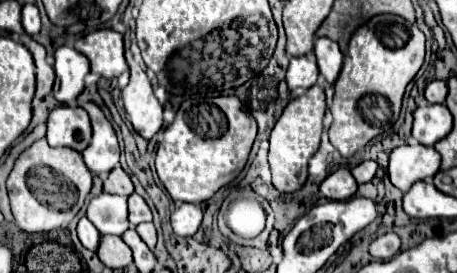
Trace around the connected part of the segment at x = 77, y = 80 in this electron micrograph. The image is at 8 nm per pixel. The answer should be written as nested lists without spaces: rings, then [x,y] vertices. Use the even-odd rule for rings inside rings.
[[[58,47],[56,49],[56,61],[54,61],[54,71],[56,71],[56,81],[54,81],[54,97],[58,103],[64,105],[74,105],[78,95],[84,91],[84,77],[90,71],[88,57],[84,57],[80,51],[72,47]]]

